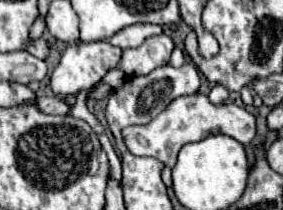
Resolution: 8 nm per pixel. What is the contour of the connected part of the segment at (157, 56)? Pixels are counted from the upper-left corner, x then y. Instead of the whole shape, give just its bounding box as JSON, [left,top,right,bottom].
[118,34,174,76]

